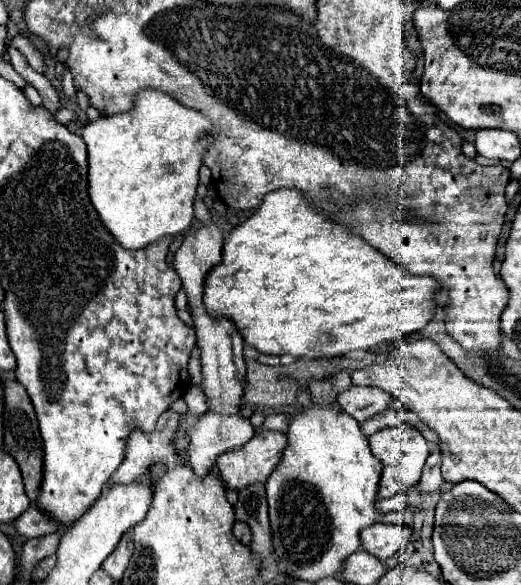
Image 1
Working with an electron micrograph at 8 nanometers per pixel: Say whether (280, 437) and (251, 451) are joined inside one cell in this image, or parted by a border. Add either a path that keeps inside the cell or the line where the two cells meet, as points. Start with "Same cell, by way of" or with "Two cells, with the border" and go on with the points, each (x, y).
Same cell, by way of (268, 444)

